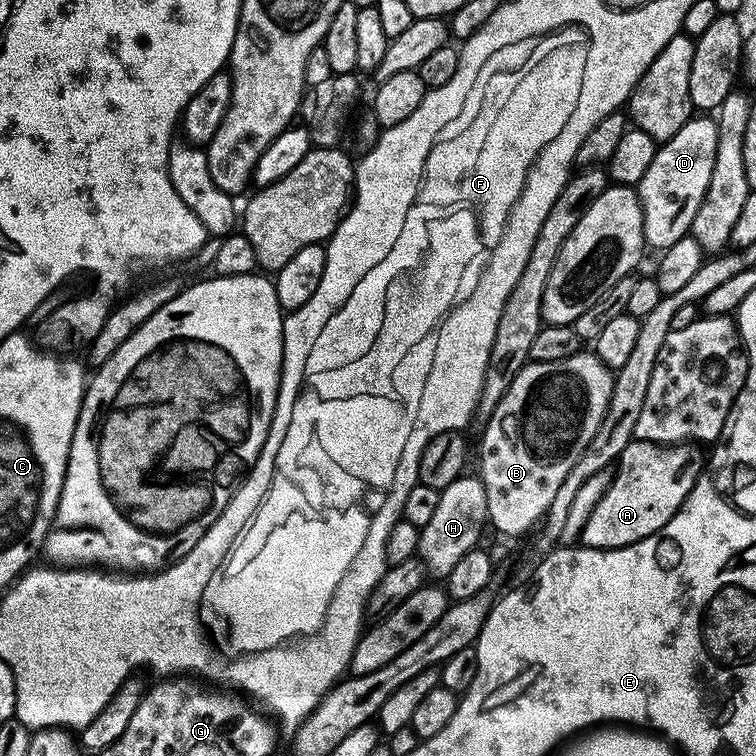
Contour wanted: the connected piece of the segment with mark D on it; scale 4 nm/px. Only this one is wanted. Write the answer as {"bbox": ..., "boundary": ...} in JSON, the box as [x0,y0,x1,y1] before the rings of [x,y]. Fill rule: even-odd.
{"bbox":[638,114,718,250],"boundary":[[[700,114],[688,120],[674,138],[663,141],[650,162],[650,170],[642,174],[638,195],[642,206],[644,242],[649,249],[663,250],[674,246],[692,231],[694,214],[702,204],[710,174],[714,171],[714,154],[718,150],[715,119]],[[709,119],[709,120],[708,120]]]}

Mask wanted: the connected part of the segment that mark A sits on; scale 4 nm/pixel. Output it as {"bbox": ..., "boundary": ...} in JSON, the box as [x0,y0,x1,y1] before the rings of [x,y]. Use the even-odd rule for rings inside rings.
{"bbox":[579,438,706,548],"boundary":[[[633,438],[626,450],[618,457],[619,468],[615,471],[612,485],[597,502],[589,520],[579,535],[579,543],[590,548],[621,548],[630,546],[655,532],[663,533],[666,522],[682,506],[690,490],[698,482],[706,454],[696,442],[657,442],[654,440],[637,440]]]}

